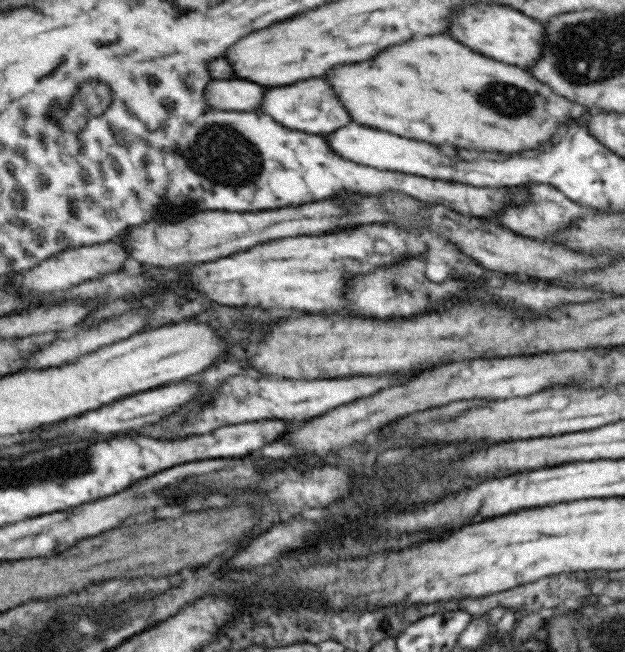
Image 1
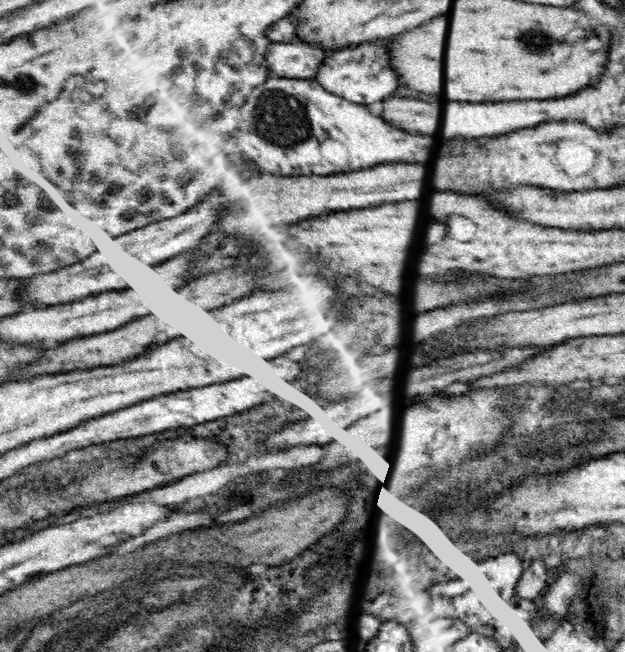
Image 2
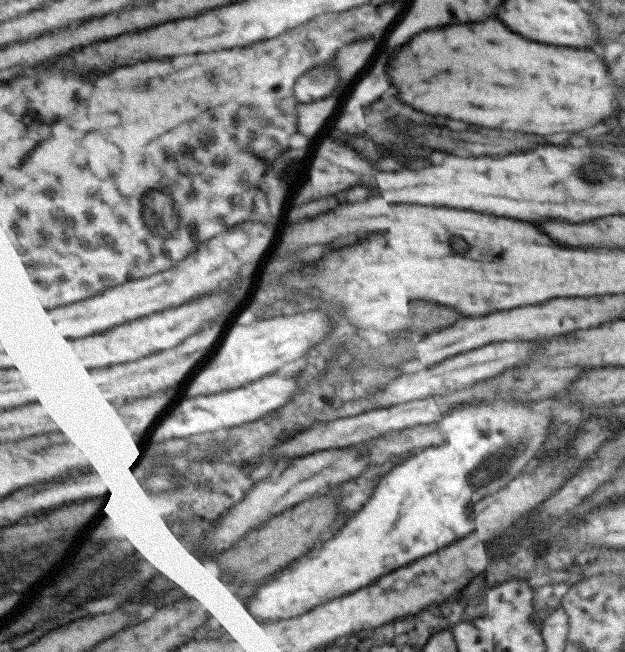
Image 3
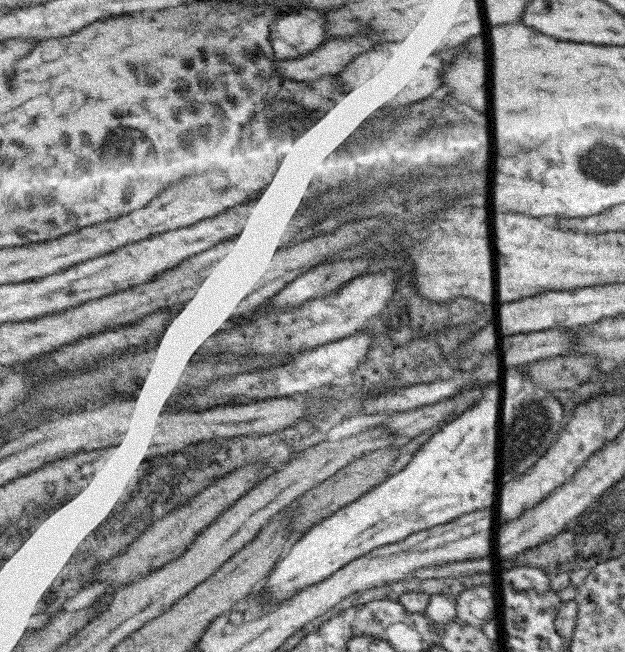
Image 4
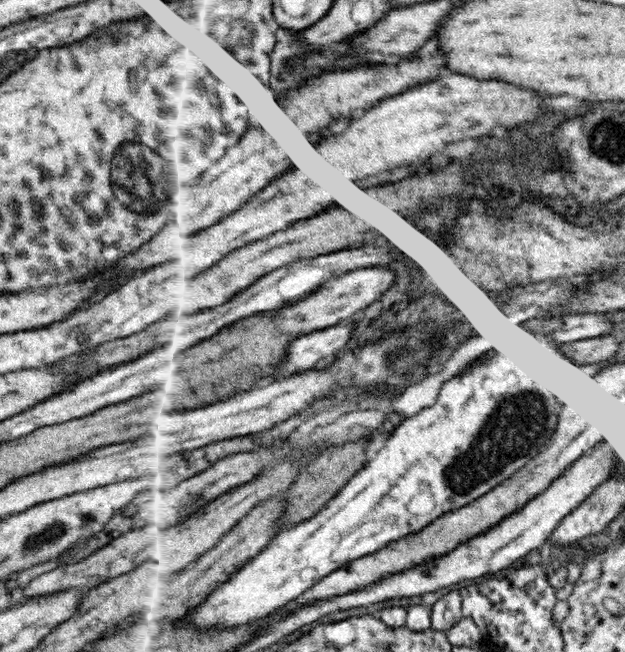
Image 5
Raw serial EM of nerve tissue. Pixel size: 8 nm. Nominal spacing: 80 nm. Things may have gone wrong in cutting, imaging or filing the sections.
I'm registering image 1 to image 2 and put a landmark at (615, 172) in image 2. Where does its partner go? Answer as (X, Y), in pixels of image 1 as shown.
(588, 229)

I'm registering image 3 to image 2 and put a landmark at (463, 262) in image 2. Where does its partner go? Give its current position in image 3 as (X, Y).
(483, 280)

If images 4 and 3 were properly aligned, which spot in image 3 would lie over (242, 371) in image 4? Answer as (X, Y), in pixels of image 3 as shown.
(205, 394)

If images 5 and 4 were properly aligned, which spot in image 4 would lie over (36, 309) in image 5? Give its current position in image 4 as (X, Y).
(24, 265)

